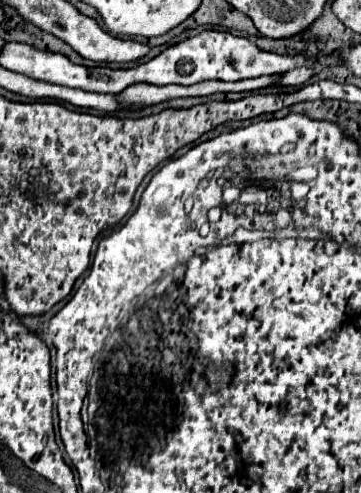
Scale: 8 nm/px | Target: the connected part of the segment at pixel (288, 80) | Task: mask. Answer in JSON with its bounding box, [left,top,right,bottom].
[279,67,315,85]

